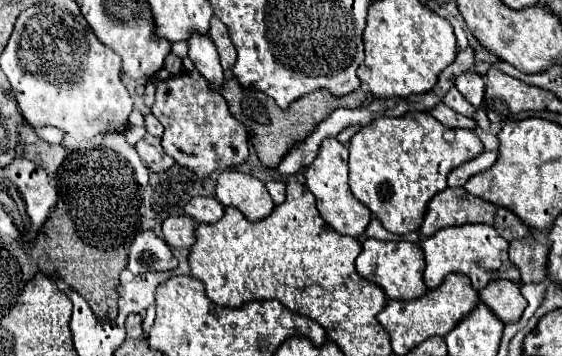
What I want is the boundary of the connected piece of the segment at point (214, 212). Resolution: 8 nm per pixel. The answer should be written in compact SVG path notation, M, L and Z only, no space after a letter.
M195 196L185 204L185 214L195 222L217 222L223 216L223 206L213 196Z

